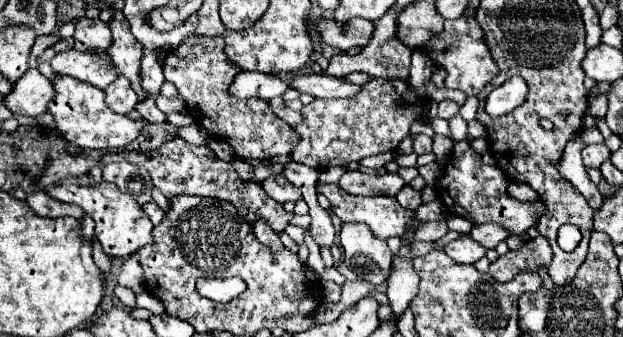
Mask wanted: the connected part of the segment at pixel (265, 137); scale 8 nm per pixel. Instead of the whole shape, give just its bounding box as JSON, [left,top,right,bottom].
[164,35,298,161]

